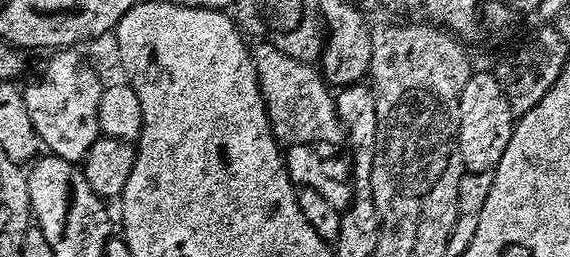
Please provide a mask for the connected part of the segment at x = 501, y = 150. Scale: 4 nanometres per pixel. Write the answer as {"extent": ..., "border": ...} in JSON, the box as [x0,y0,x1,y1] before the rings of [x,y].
{"extent":[463,76,519,170],"border":[[[486,76],[478,82],[477,79],[470,81],[463,120],[463,152],[473,170],[491,170],[500,167],[513,149],[518,126],[519,123],[511,112],[511,100],[497,78]]]}

